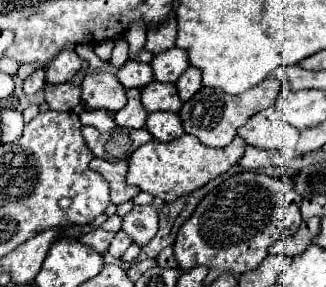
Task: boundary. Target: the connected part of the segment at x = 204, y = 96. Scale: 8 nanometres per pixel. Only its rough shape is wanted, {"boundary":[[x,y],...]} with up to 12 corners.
{"boundary":[[264,80],[244,94],[200,88],[178,112],[184,132],[228,146],[284,90]]}

